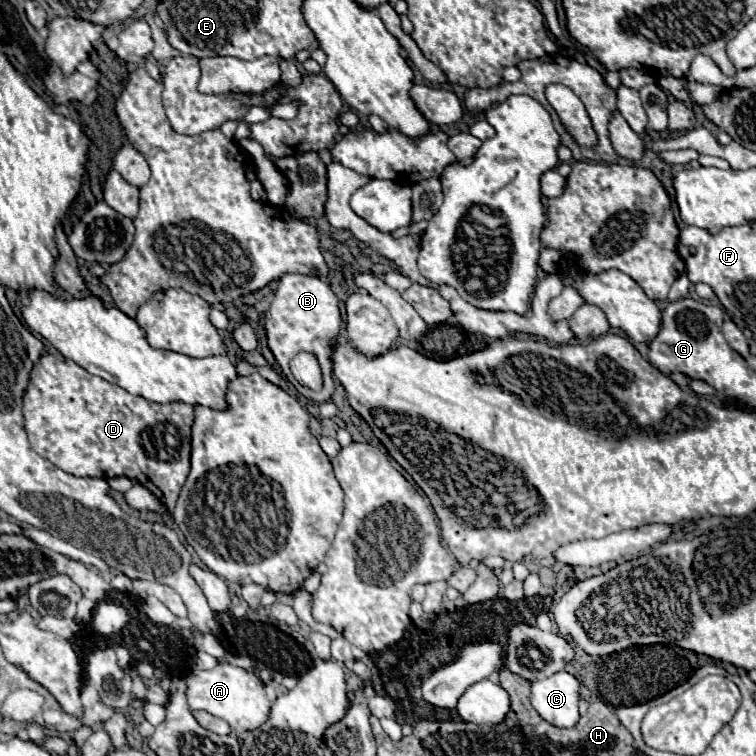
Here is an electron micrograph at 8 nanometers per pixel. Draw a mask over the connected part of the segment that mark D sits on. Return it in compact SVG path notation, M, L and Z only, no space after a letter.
M42 354L30 372L30 382L22 398L22 414L32 448L60 470L74 476L104 480L126 476L146 486L170 514L174 512L174 504L190 470L190 426L194 420L192 406L184 402L158 404L142 396L132 396L116 384L90 376L82 366L66 360L62 354Z

